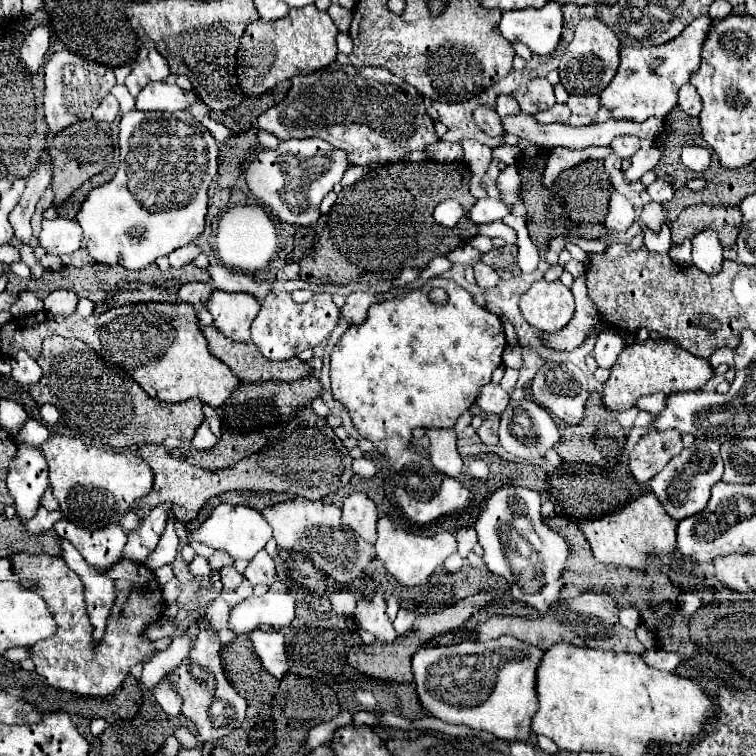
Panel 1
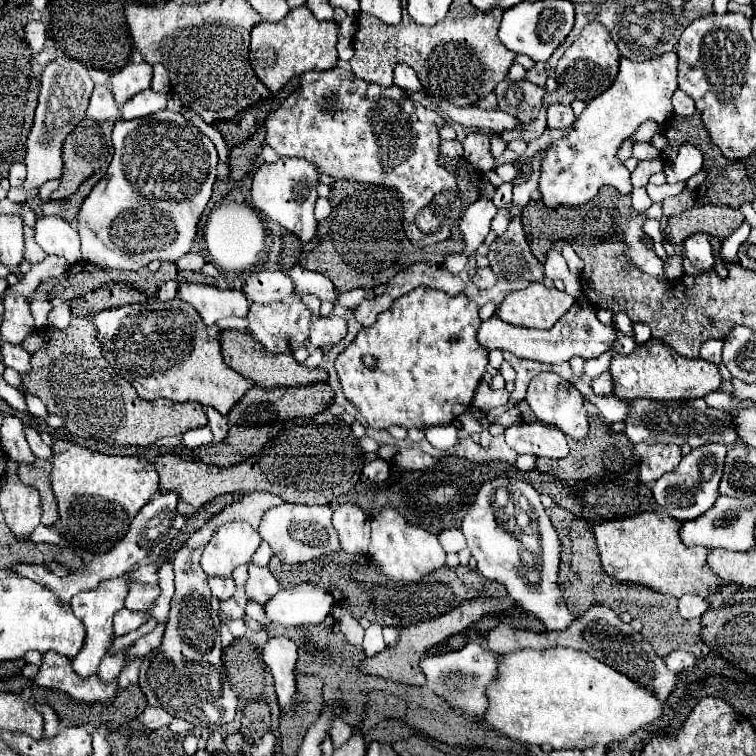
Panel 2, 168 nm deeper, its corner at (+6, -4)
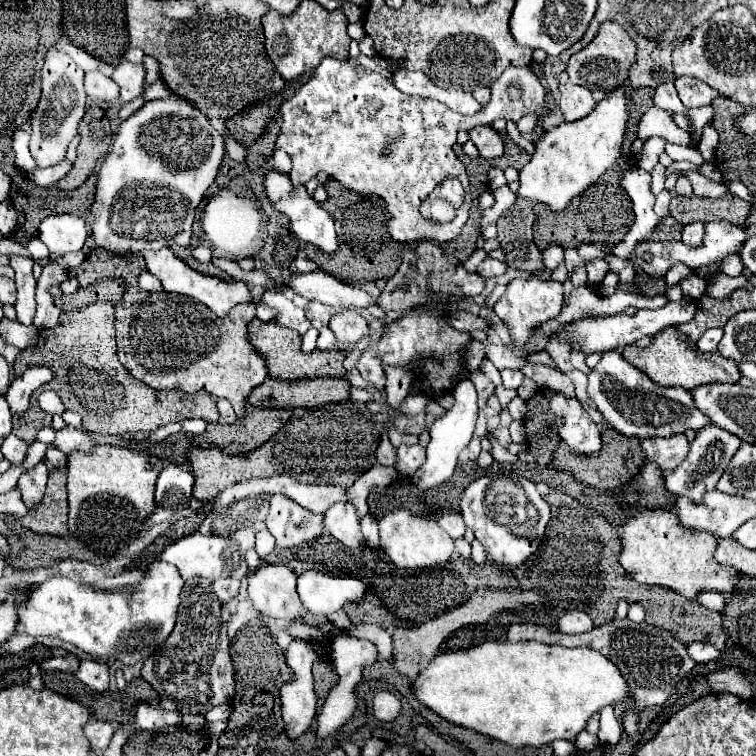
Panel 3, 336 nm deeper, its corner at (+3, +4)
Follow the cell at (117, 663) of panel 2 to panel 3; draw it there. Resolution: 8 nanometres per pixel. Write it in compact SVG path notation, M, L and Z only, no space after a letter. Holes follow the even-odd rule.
M83 658L79 662L77 674L75 674L83 684L97 692L105 692L109 688L109 670L103 662L93 660L93 658Z

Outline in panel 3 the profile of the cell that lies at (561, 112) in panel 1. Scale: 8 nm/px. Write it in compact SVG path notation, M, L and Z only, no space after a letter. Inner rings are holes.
M561 84L559 92L561 92L559 108L563 110L565 122L575 122L575 120L587 116L597 106L597 102L593 100L593 94L583 86Z

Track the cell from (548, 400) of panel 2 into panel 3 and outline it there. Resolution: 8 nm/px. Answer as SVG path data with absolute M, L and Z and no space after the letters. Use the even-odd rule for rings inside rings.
M555 394L551 398L549 410L561 420L561 424L557 426L559 438L575 454L597 454L602 446L601 427L589 418L587 410L577 398L565 398L563 394Z

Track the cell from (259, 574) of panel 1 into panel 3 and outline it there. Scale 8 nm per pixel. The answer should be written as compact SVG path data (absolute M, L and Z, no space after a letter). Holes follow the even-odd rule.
M263 566L259 568L257 572L249 574L247 576L247 582L249 582L249 596L253 600L253 606L269 616L269 618L281 618L281 620L287 620L287 622L297 622L297 620L303 620L305 624L309 626L319 626L319 624L325 624L327 618L325 616L315 616L311 612L307 612L297 596L297 576L293 574L291 568L287 566Z

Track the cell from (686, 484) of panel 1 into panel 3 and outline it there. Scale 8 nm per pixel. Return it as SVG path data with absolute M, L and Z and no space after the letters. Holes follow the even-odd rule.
M705 426L705 428L697 430L697 436L691 442L691 450L689 450L685 462L681 462L673 472L665 474L667 490L677 496L689 496L691 500L699 500L707 490L715 490L717 480L721 478L725 466L731 462L731 458L739 446L741 446L741 438L733 436L731 432L721 430L717 426Z

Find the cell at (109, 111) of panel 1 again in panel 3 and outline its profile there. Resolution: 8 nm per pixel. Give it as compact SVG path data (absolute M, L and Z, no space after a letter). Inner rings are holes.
M93 70L93 72L85 72L85 78L83 78L83 86L85 86L85 92L91 100L101 100L101 102L109 102L109 100L115 100L119 96L119 88L117 84L103 76L99 70Z

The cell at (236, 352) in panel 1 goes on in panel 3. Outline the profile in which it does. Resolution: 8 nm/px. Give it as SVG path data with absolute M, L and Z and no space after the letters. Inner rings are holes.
M253 320L249 324L249 340L253 340L255 348L265 356L269 364L269 376L279 380L301 380L301 378L343 378L345 376L345 350L301 350L301 334L293 328L285 328L277 322L261 322Z

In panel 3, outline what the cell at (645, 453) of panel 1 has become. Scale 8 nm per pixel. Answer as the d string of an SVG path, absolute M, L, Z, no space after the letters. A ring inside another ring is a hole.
M677 434L669 438L647 438L643 440L641 446L647 458L659 464L661 470L665 472L675 470L687 458L689 452L689 440L685 438L685 434Z

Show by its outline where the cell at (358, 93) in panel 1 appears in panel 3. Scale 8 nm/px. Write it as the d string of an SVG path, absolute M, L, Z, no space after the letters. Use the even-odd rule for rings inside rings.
M325 58L317 66L313 78L307 84L303 84L301 90L281 106L283 126L277 138L277 146L283 148L293 160L293 170L291 170L293 186L305 186L317 172L327 172L329 178L337 180L347 190L361 194L363 198L373 198L373 196L383 198L385 208L389 208L389 212L395 216L389 218L387 222L387 232L391 234L393 240L447 242L457 238L463 226L447 226L447 222L431 222L421 216L419 206L445 178L459 178L465 192L469 192L465 166L453 152L453 144L457 142L457 132L471 130L481 124L491 124L497 118L517 122L523 114L533 112L543 102L543 98L545 98L545 88L529 68L509 68L491 86L491 100L477 114L463 116L451 112L449 108L445 108L445 104L437 100L407 96L403 92L397 92L397 88L389 84L389 78L365 70L363 66L353 64L353 60L339 62L335 58Z

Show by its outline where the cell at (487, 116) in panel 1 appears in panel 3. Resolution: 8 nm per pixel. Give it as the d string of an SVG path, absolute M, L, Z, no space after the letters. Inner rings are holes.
M477 126L471 132L471 140L475 142L475 146L479 148L479 154L483 158L499 158L503 156L503 140L501 136L491 128L491 126Z

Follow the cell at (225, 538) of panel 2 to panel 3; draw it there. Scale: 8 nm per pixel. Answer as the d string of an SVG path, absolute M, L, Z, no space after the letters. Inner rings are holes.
M257 522L241 532L237 532L233 538L219 538L219 536L203 536L199 532L195 534L189 534L177 542L173 542L171 546L167 546L159 560L165 560L173 566L179 568L181 576L185 580L189 578L207 578L207 580L217 580L217 578L245 578L247 576L247 562L245 562L245 552L247 548L251 548L255 544L255 532L261 530L265 524L263 522Z

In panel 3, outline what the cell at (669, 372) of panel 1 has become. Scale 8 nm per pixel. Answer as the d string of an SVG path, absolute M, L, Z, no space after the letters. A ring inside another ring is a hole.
M665 328L657 336L653 336L653 342L647 348L639 348L635 344L627 346L623 350L623 356L629 364L641 368L653 382L659 382L661 386L681 386L685 390L697 388L701 384L711 384L711 382L727 382L735 384L741 378L739 366L731 358L723 358L721 354L705 354L697 350L697 344L689 340L679 328Z

